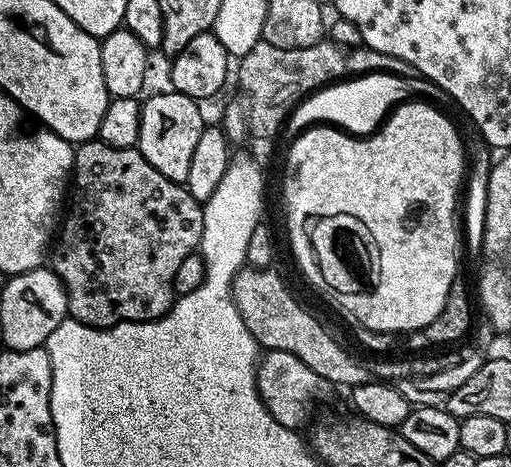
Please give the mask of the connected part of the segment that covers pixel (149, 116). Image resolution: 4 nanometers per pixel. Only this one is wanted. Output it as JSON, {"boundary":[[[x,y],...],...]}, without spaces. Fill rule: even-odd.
{"boundary":[[[165,91],[154,93],[142,101],[142,118],[140,119],[140,135],[137,149],[164,175],[173,181],[184,183],[188,179],[188,167],[192,163],[192,154],[204,128],[202,108],[193,97],[183,93]]]}

